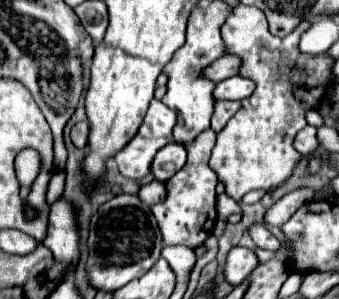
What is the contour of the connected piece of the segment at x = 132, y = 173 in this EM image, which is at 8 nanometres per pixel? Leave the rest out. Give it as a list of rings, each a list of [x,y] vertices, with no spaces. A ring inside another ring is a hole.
[[[153,100],[141,128],[115,156],[117,170],[131,180],[141,180],[151,174],[151,162],[155,154],[173,140],[173,126],[177,114],[167,108],[161,100]]]

